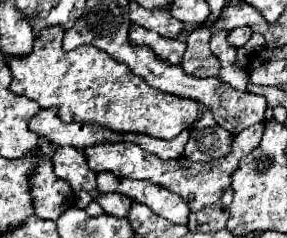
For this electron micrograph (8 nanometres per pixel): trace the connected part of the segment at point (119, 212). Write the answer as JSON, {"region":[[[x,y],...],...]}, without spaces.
{"region":[[[106,193],[96,201],[102,205],[102,209],[108,215],[114,215],[114,217],[128,217],[128,211],[132,207],[130,197],[124,197],[124,195],[118,195],[118,193],[110,193],[110,195]]]}

